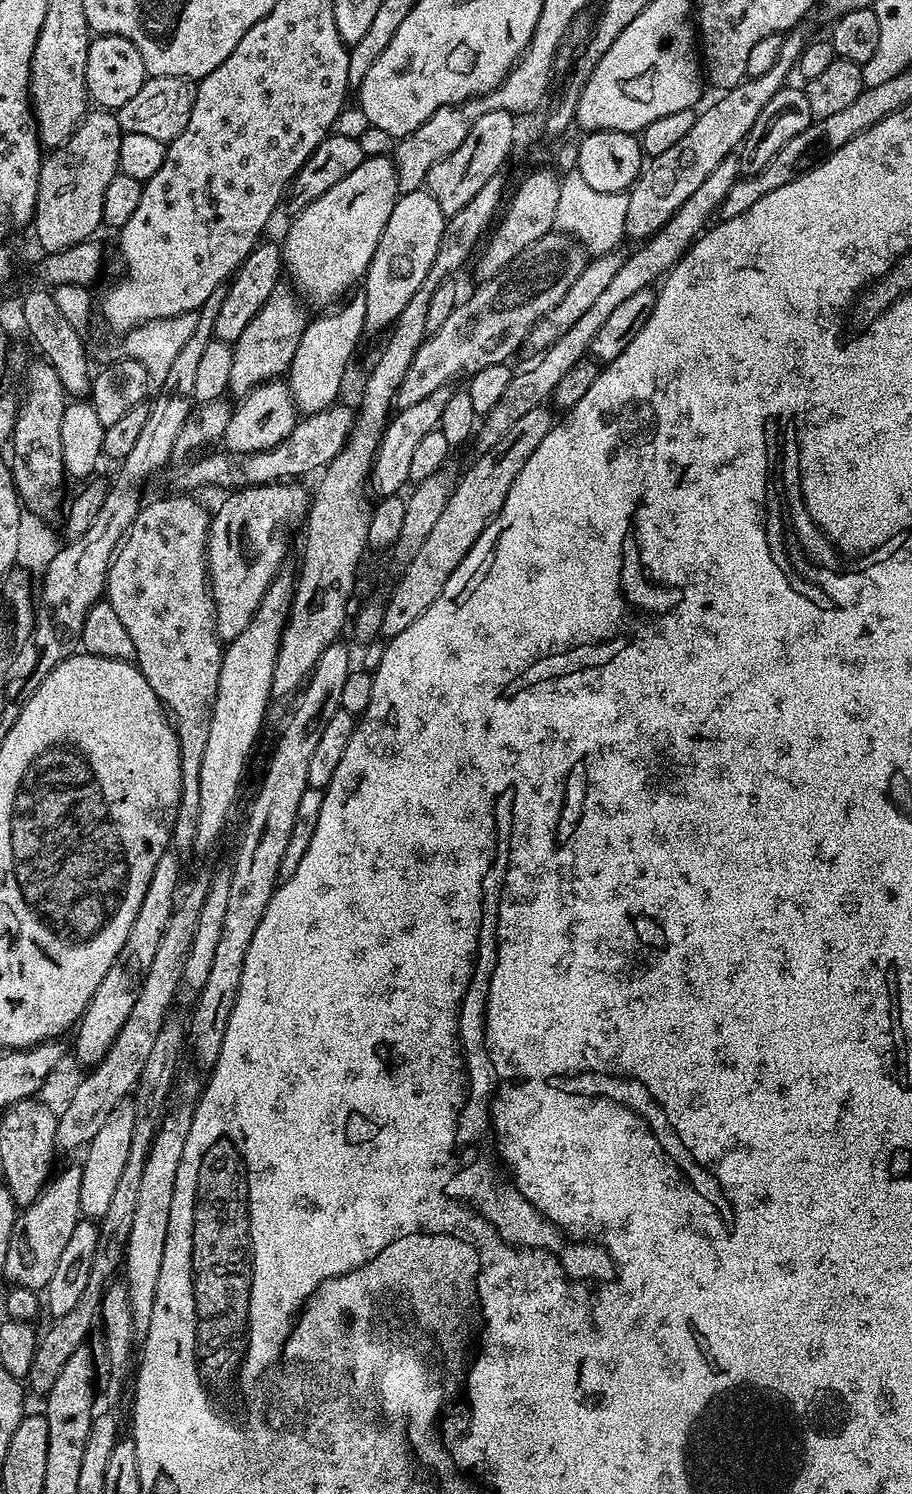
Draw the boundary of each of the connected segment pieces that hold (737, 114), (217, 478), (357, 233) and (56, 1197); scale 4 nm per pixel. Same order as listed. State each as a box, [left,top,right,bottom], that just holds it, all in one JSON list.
[[625,30,806,242],[176,402,354,490],[282,156,400,305],[3,1166,82,1290]]

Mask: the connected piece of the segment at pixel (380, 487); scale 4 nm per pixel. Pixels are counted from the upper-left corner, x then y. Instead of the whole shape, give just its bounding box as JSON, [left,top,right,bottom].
[370,387,453,498]

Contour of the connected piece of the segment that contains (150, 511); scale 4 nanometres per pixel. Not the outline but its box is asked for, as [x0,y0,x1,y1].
[106,494,224,850]

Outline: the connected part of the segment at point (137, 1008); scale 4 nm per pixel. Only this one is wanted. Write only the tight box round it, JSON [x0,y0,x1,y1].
[56,876,209,1149]

